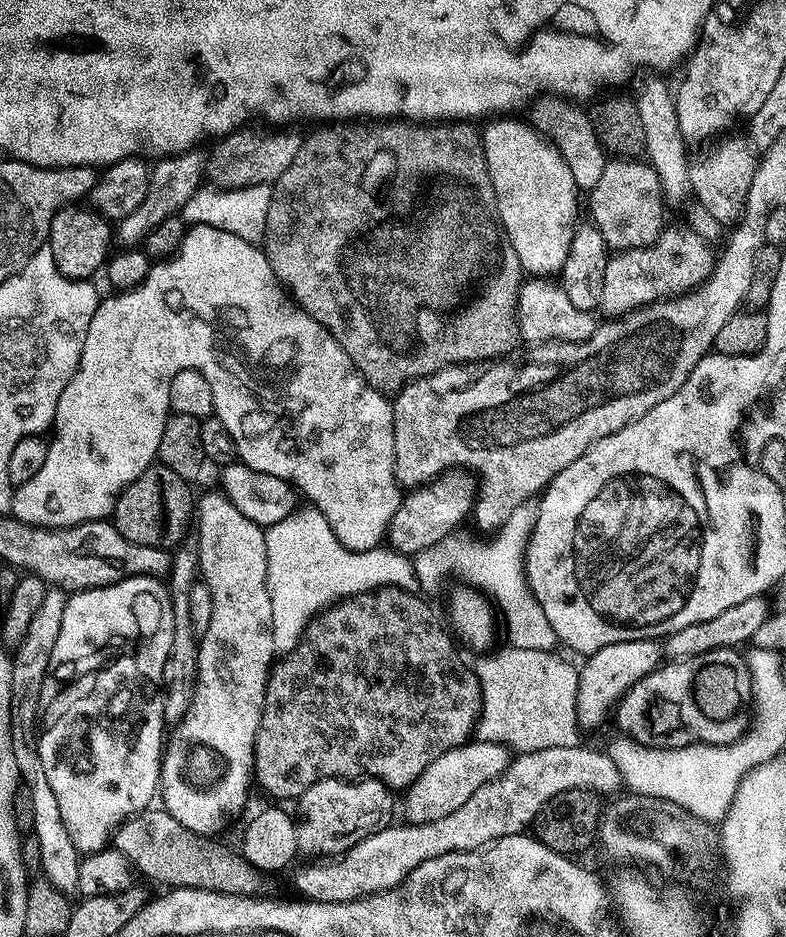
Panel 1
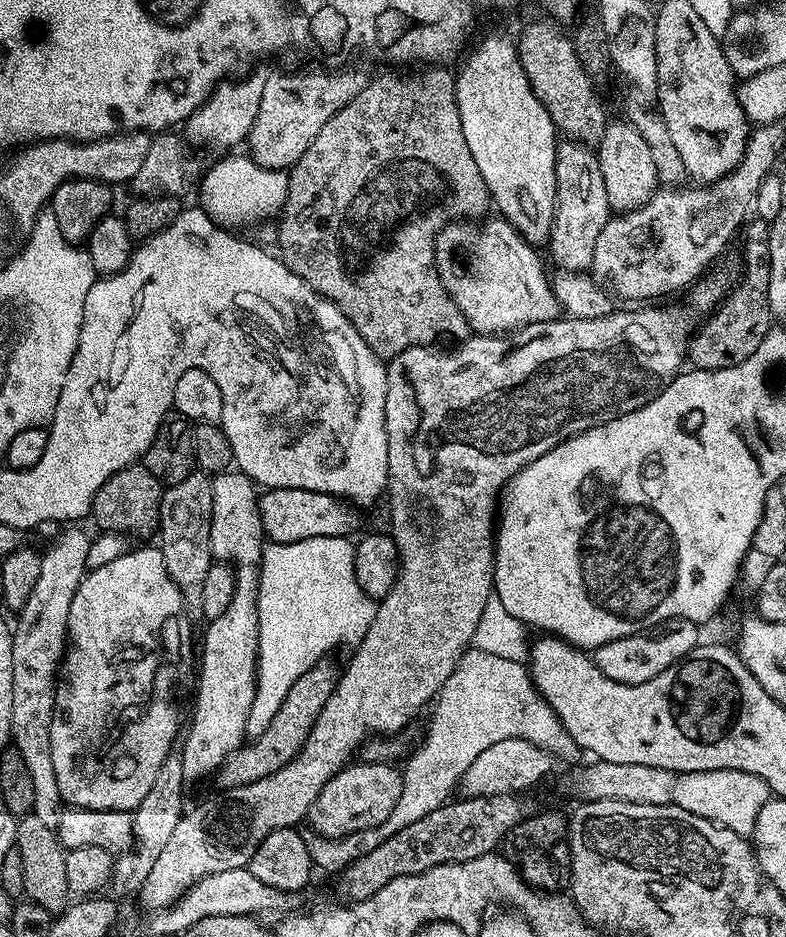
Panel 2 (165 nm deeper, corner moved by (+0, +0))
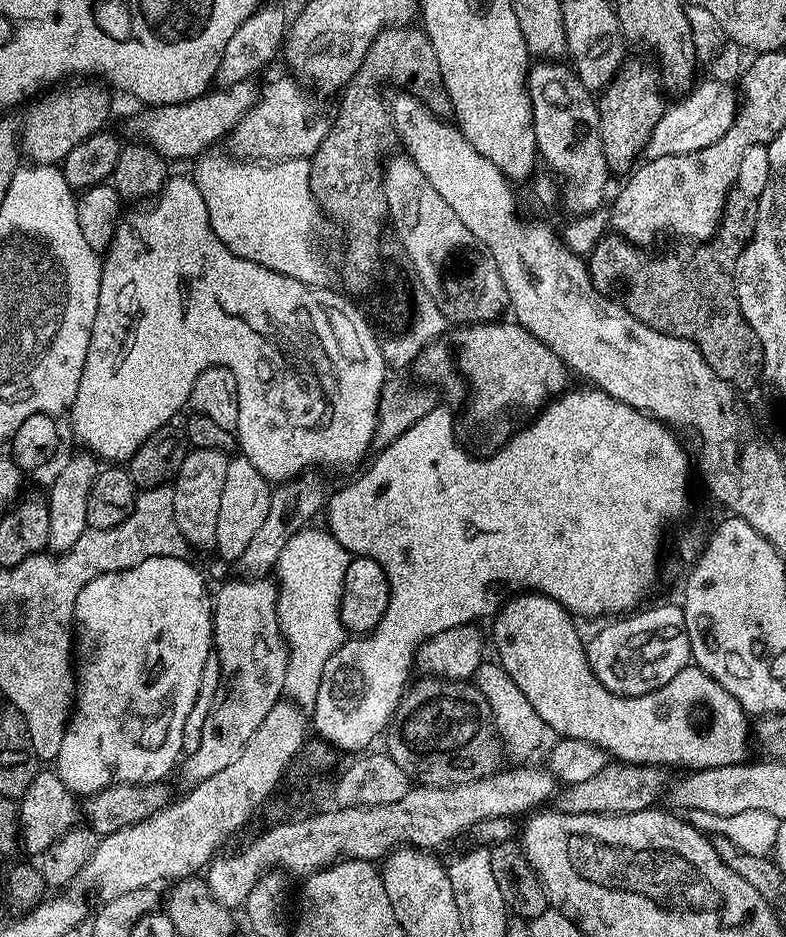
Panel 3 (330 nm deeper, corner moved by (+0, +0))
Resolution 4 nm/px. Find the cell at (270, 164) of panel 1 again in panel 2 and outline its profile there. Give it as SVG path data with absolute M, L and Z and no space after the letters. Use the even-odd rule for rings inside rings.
M312 68L309 72L276 72L266 75L266 86L262 86L262 106L258 106L258 118L254 118L254 126L250 130L246 144L254 162L264 168L291 169L292 165L306 154L306 146L318 138L318 130L342 110L361 92L369 82L369 73L360 68L352 68L349 72L327 72L324 68Z

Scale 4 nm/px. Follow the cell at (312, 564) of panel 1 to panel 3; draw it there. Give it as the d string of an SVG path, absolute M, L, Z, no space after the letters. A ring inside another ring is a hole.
M306 526L282 550L274 569L278 581L276 594L276 613L280 619L280 632L288 643L288 669L284 679L284 692L287 699L301 710L311 710L318 698L318 682L322 682L322 666L326 666L326 658L343 646L346 629L340 617L340 599L346 578L346 566L350 553L335 540L332 533L323 527Z

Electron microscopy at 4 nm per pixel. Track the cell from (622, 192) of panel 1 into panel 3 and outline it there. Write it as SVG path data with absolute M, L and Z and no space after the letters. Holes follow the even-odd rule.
M628 58L612 78L611 83L599 93L598 130L602 138L604 157L613 173L624 171L627 173L641 159L644 148L650 142L654 126L662 118L666 101L660 97L660 94L662 95L660 73L659 67L652 60L650 62Z

